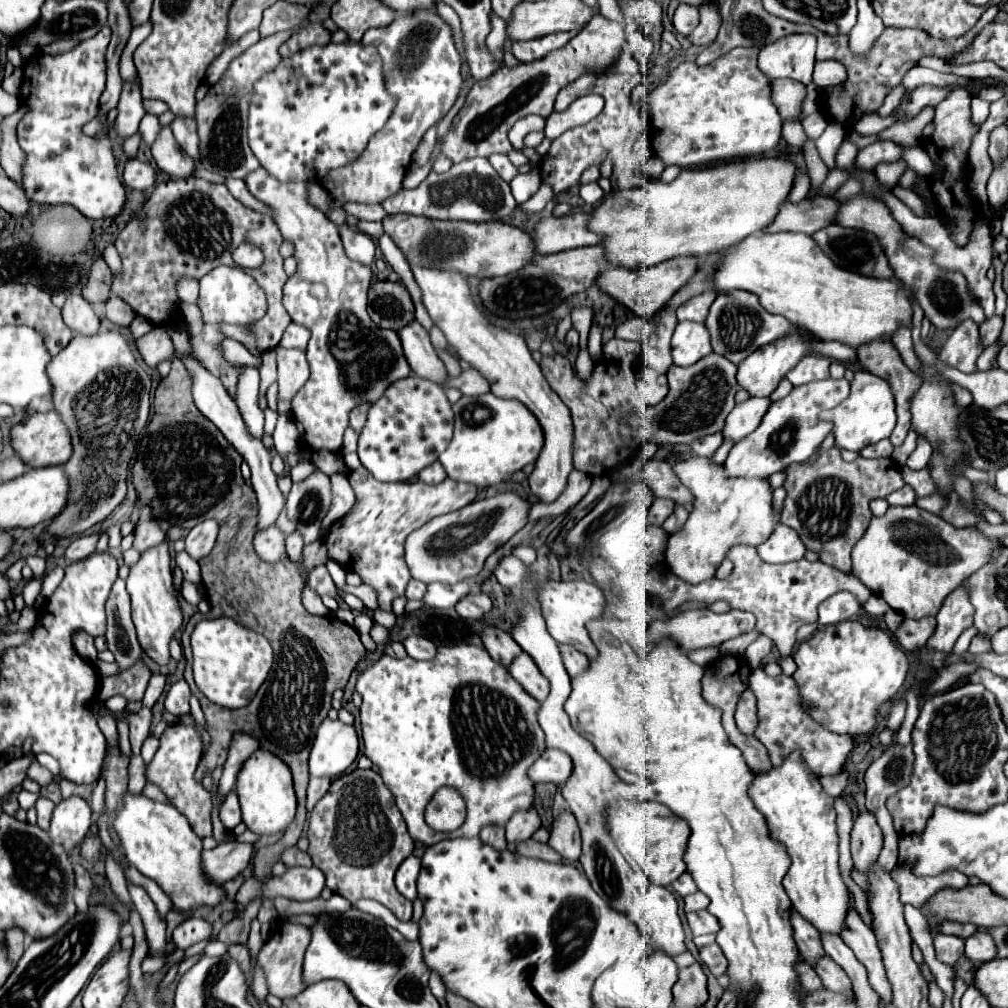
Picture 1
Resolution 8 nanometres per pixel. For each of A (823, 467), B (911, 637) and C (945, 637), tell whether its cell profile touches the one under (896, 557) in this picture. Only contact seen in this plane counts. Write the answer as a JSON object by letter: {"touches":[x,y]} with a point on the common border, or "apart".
{"A":{"touches":[856,542]},"B":{"touches":[919,618]},"C":{"touches":[946,597]}}

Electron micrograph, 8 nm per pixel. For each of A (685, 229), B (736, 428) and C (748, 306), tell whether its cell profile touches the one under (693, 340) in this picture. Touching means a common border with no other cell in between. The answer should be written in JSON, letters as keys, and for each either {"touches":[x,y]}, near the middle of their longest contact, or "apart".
{"A":"apart","B":"apart","C":{"touches":[709,336]}}

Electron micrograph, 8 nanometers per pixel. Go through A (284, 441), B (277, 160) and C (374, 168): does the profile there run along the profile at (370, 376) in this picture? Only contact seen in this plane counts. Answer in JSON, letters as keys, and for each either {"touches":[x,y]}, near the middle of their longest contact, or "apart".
{"A":{"touches":[295,424]},"B":{"touches":[281,180]},"C":{"touches":[342,243]}}

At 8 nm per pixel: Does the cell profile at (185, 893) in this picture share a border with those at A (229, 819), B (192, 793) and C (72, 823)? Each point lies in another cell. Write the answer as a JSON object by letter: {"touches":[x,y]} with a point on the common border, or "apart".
{"A":"apart","B":{"touches":[186,818]},"C":"apart"}

